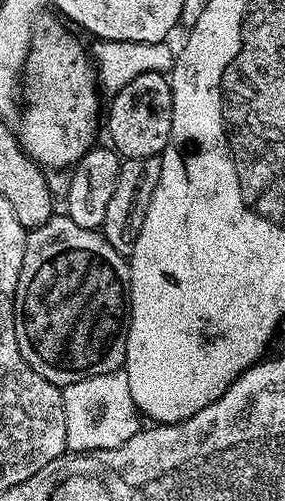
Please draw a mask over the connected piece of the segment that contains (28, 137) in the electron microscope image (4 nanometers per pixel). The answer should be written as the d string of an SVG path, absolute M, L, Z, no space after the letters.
M63 21L48 22L33 33L32 47L24 61L22 75L22 109L18 114L18 137L20 145L41 167L66 166L72 168L86 151L92 149L96 138L96 125L102 122L101 87L98 85L98 70L93 59L84 51L84 46L67 30Z

